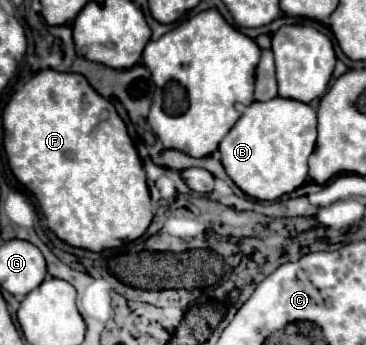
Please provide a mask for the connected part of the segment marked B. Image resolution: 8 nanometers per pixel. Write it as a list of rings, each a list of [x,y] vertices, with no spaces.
[[[293,99],[251,103],[219,145],[221,163],[233,183],[253,199],[275,201],[307,181],[307,159],[315,149],[317,113]]]

